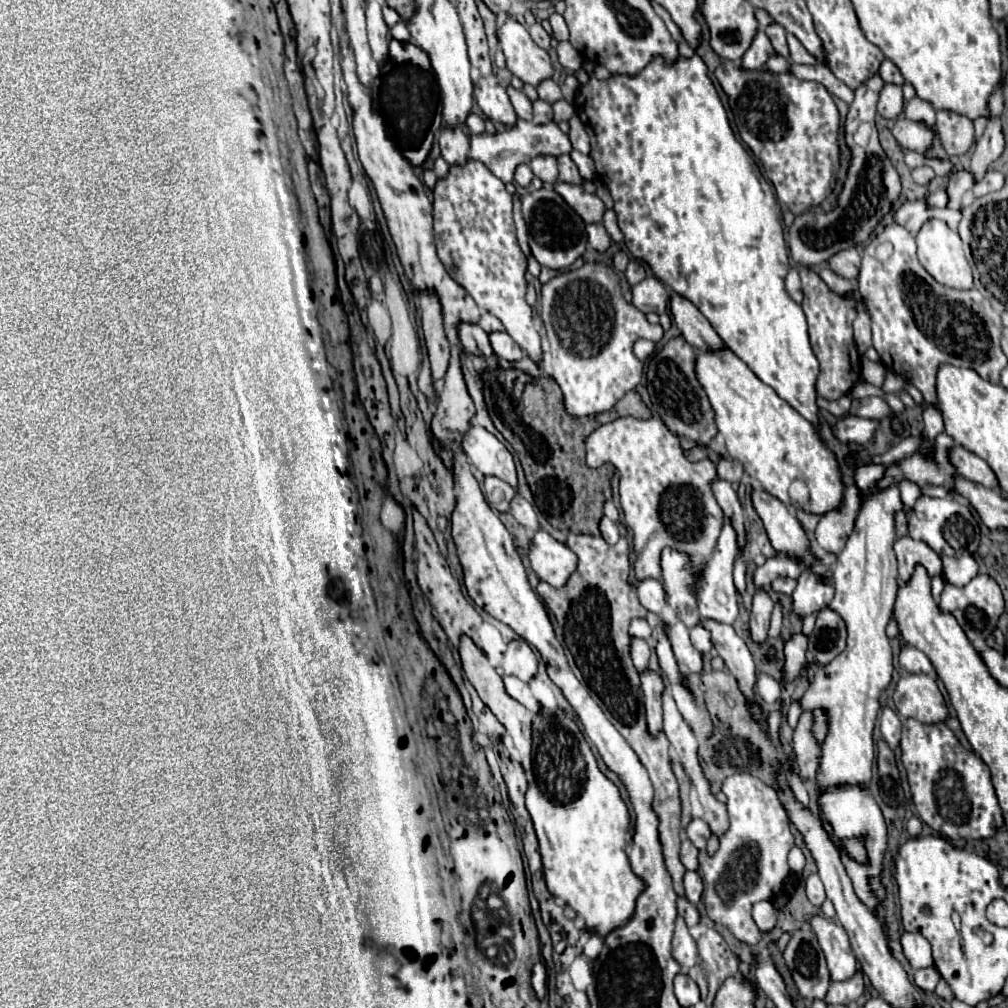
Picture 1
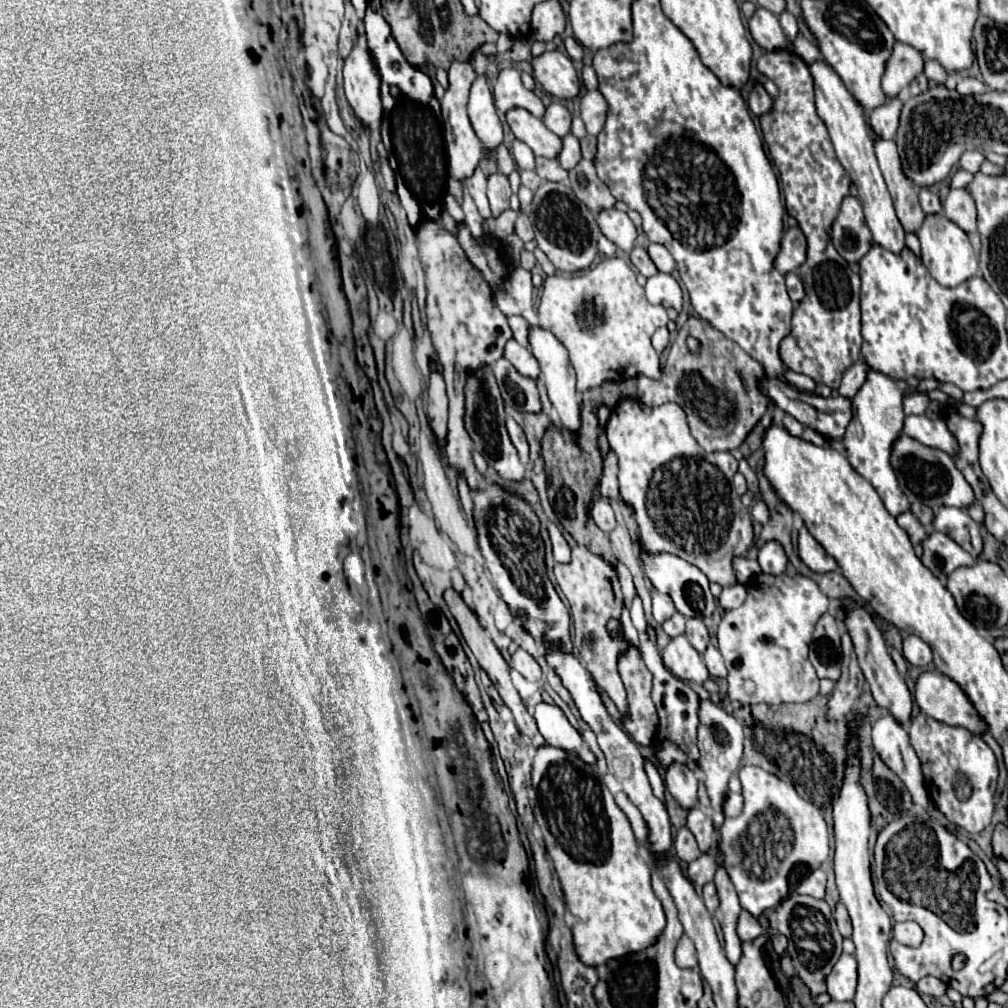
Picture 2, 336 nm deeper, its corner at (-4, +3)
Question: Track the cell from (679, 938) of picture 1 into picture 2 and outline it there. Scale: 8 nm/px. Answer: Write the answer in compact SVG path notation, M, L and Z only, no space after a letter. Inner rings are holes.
M683 935L677 943L677 949L675 949L675 963L683 969L697 969L697 953L695 953L695 947L693 947L693 941Z

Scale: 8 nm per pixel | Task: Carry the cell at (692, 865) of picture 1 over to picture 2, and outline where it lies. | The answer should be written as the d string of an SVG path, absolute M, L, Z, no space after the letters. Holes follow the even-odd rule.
M683 827L683 829L677 831L677 837L673 841L673 847L675 847L675 855L681 861L685 861L685 863L691 863L693 859L697 859L701 855L701 851L697 847L697 841L695 841L693 833L687 827Z

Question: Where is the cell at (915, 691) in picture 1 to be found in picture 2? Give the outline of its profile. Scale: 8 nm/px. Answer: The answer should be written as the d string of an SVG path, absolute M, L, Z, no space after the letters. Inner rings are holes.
M925 671L919 675L915 683L915 701L921 713L945 725L965 727L971 733L987 729L961 687L939 671Z

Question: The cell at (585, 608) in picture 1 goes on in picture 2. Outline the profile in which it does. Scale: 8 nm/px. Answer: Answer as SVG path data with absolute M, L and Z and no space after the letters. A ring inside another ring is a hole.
M577 545L573 549L571 563L567 563L567 565L557 563L553 573L555 573L555 579L561 587L561 591L565 593L565 597L571 605L573 627L575 627L573 647L579 651L585 667L591 671L599 689L611 697L619 715L627 717L627 693L625 693L621 675L617 671L617 659L619 659L619 655L625 653L625 647L629 647L629 643L625 641L623 635L619 635L619 637L609 635L609 629L607 629L609 619L619 619L623 605L625 605L615 567L609 565L603 557L585 549L583 545Z

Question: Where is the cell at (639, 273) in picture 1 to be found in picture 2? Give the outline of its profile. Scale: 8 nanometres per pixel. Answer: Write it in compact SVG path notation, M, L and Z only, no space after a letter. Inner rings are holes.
M651 243L651 245L647 247L647 253L649 253L651 261L655 263L657 271L661 271L661 273L673 273L673 269L675 269L675 259L671 257L671 253L669 253L663 245Z

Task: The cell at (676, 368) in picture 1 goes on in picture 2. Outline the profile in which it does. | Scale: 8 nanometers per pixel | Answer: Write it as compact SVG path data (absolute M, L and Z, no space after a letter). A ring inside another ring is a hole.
M689 317L687 323L679 329L679 335L669 349L667 363L661 369L661 379L649 379L645 375L637 377L639 383L637 399L649 407L657 407L667 401L681 405L681 409L687 413L687 423L693 437L705 451L733 451L743 443L747 433L763 417L767 409L767 397L757 387L757 379L761 375L763 375L761 363L751 359L741 347L737 347L737 343L727 339L721 331L717 331L703 319ZM687 337L695 337L699 341L699 349L695 353L687 347Z

